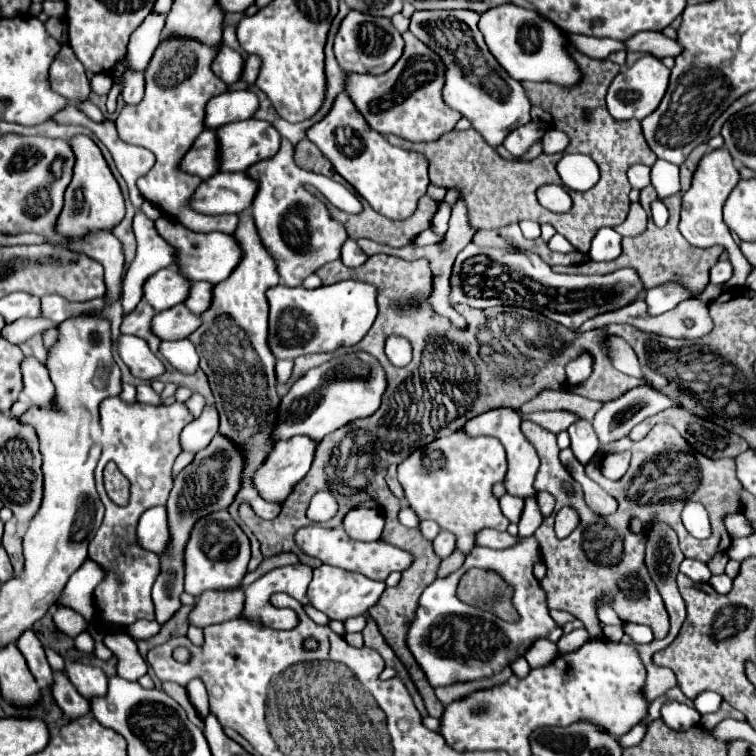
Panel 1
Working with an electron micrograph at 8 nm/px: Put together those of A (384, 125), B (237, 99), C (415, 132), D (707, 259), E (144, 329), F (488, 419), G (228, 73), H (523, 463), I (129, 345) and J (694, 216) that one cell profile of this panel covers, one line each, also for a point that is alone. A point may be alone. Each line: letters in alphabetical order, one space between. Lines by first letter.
A C
B
D
E
F H
G
I
J

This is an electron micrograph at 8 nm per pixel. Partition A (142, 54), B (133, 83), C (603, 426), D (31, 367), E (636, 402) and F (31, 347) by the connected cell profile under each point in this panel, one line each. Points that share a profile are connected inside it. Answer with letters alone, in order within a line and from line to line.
A
B
C E
D
F

